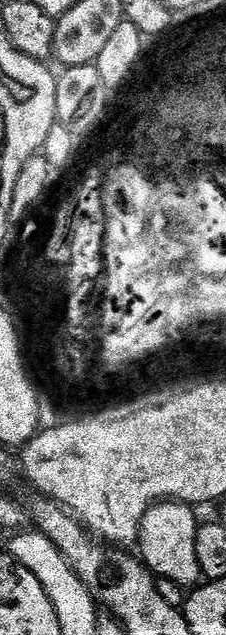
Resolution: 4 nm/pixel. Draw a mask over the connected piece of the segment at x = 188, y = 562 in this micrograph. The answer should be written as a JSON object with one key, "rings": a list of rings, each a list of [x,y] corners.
{"rings":[[[161,502],[152,505],[140,522],[140,538],[138,541],[139,559],[153,576],[161,580],[169,580],[188,590],[201,583],[198,566],[198,550],[196,549],[196,530],[198,519],[191,507],[179,502]]]}

